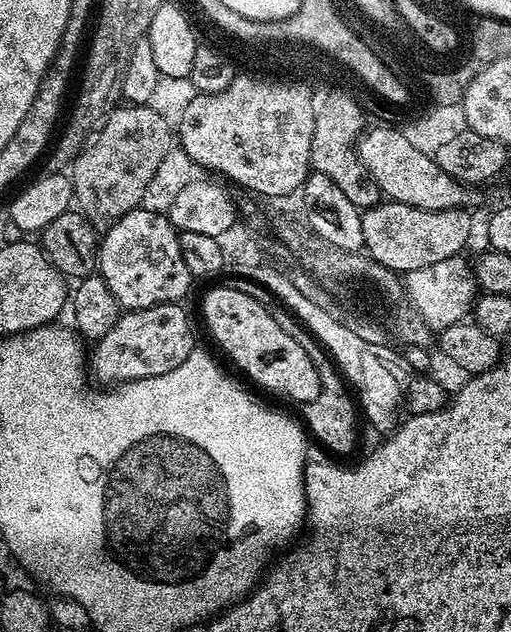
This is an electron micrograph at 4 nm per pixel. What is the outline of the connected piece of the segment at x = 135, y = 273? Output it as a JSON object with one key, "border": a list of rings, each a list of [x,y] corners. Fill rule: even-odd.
{"border":[[[146,208],[134,209],[115,221],[103,232],[106,234],[101,234],[100,244],[97,246],[97,272],[104,279],[104,283],[108,283],[108,291],[116,295],[119,306],[126,311],[181,302],[181,297],[189,291],[192,284],[188,267],[184,267],[184,255],[180,255],[179,230],[174,228],[165,212],[157,213],[154,209]]]}

